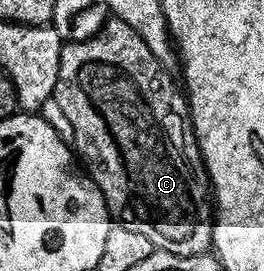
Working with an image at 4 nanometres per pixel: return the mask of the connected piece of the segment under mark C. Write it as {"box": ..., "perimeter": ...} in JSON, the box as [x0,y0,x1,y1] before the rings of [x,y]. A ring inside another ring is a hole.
{"box":[54,17,214,255],"perimeter":[[[109,17],[102,25],[102,29],[98,29],[98,33],[94,33],[94,37],[77,43],[65,42],[62,57],[58,61],[58,81],[54,85],[54,98],[56,104],[62,109],[62,113],[66,113],[66,117],[70,120],[70,125],[74,129],[74,141],[71,146],[82,167],[82,162],[84,162],[83,170],[88,178],[102,193],[109,216],[115,222],[126,225],[126,229],[134,229],[136,232],[142,233],[150,240],[155,250],[169,251],[175,255],[202,255],[212,246],[214,204],[210,198],[208,173],[204,170],[204,162],[196,144],[196,134],[192,131],[192,120],[188,113],[185,92],[178,86],[177,80],[175,83],[168,76],[168,70],[169,68],[165,64],[158,61],[158,57],[154,57],[154,53],[150,53],[150,45],[146,45],[146,41],[142,41],[142,37],[138,37],[138,33],[134,33],[134,29],[130,29],[130,25],[126,25],[126,21]]]}

